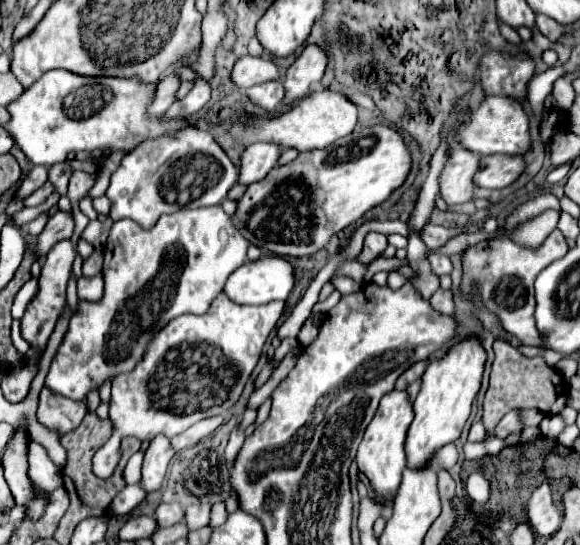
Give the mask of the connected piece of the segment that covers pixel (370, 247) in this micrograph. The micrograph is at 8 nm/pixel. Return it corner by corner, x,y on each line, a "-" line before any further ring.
369,232
365,236
365,244
363,244
363,252
359,254
361,262
371,262
375,260
383,250
387,248
387,236
379,234
379,232

